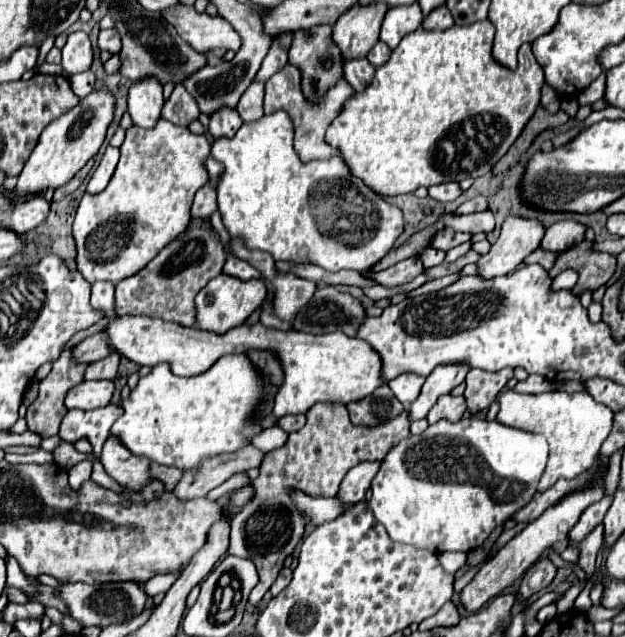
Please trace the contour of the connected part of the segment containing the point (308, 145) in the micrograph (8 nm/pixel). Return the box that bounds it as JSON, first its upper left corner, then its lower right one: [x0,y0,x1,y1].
[264,65,354,161]

